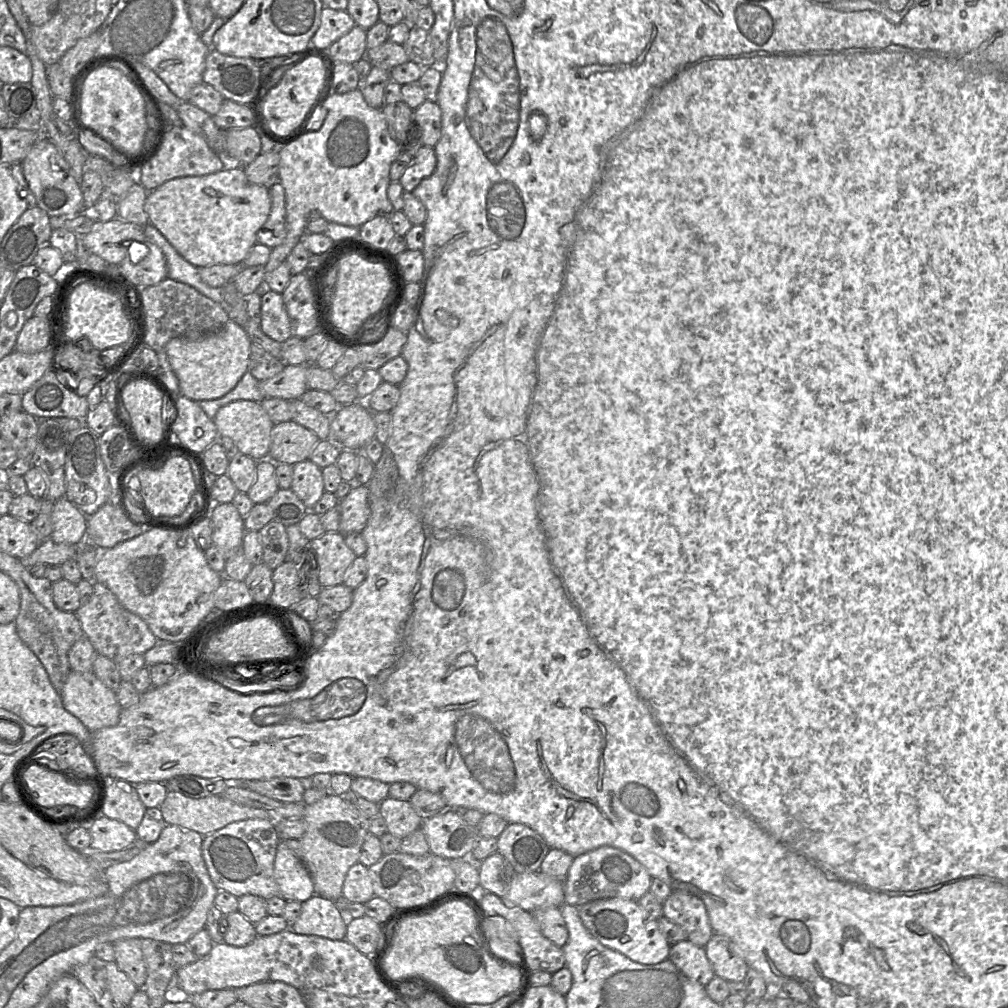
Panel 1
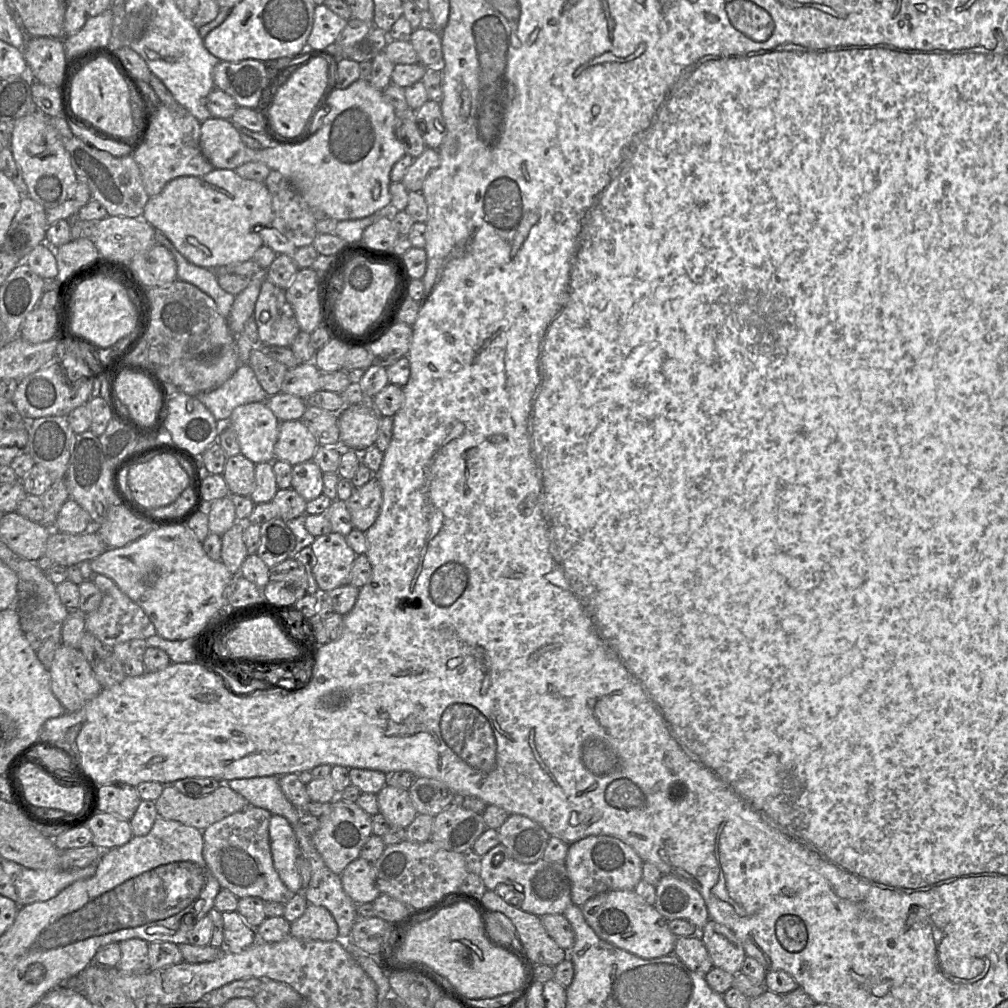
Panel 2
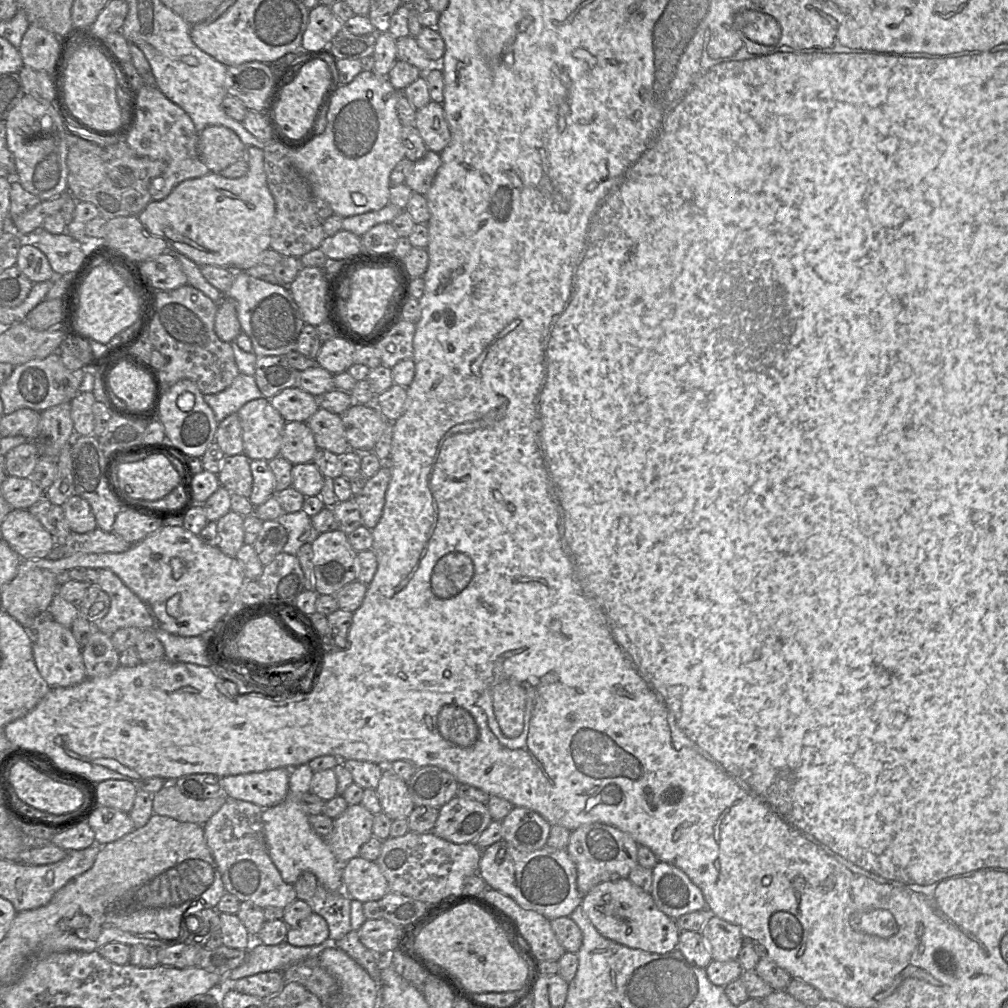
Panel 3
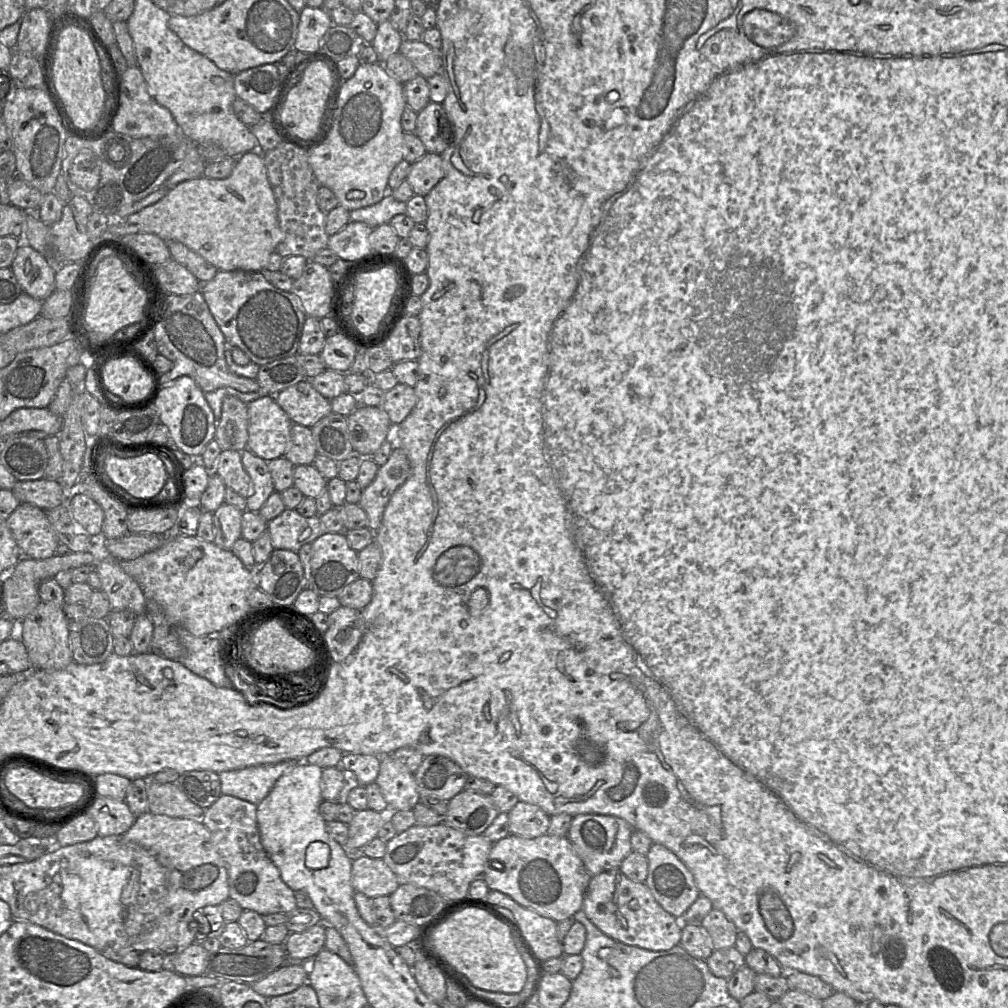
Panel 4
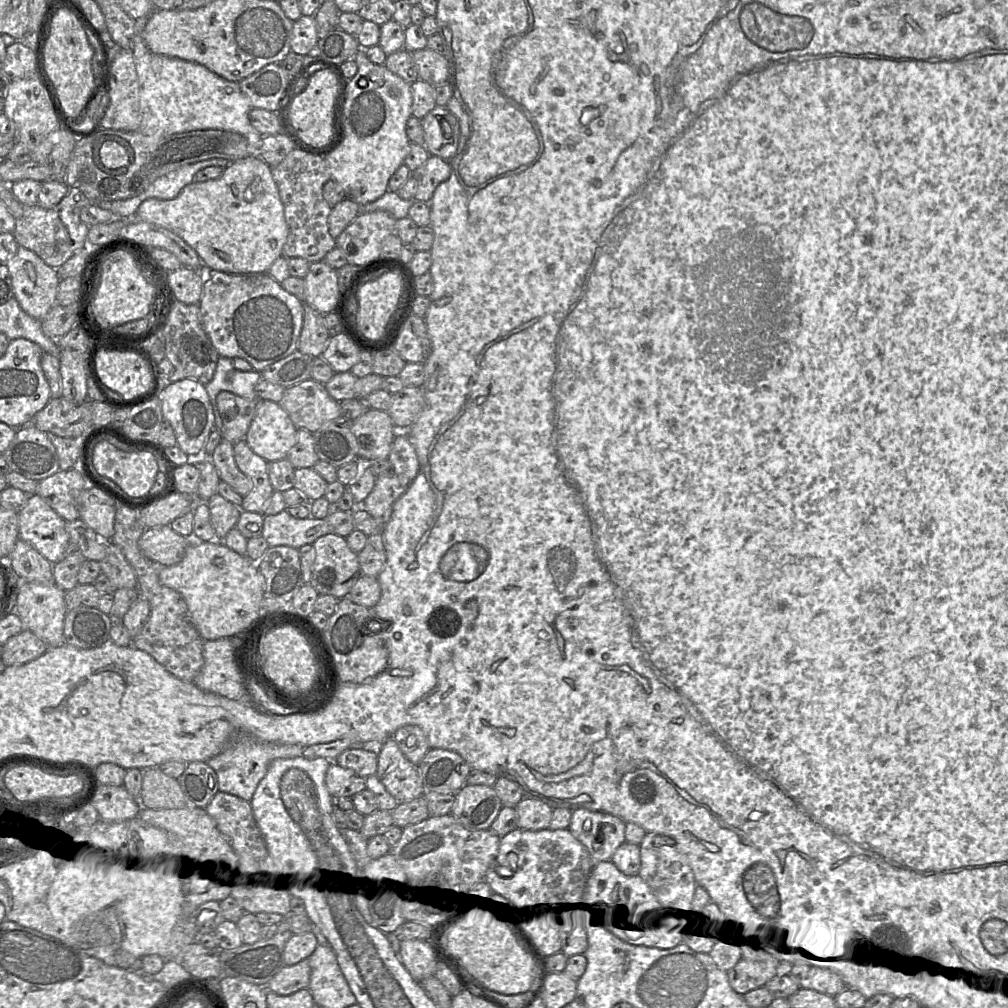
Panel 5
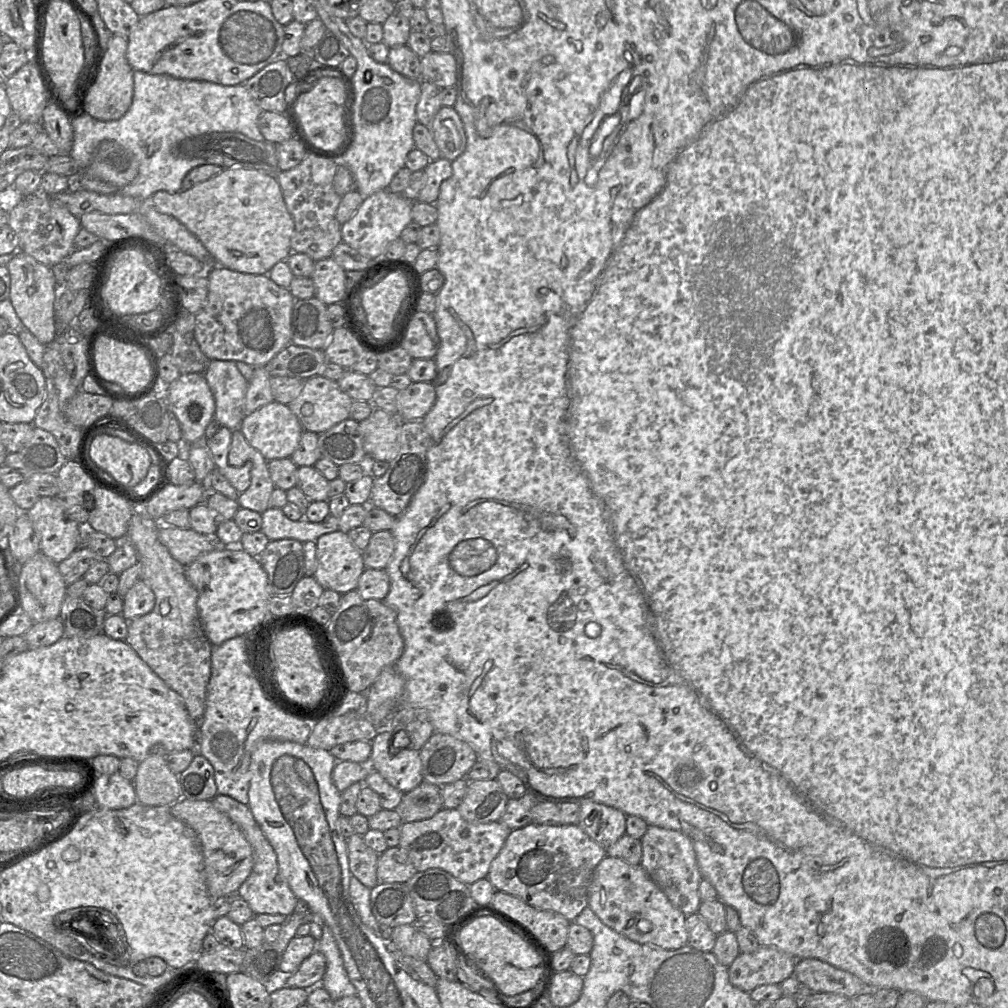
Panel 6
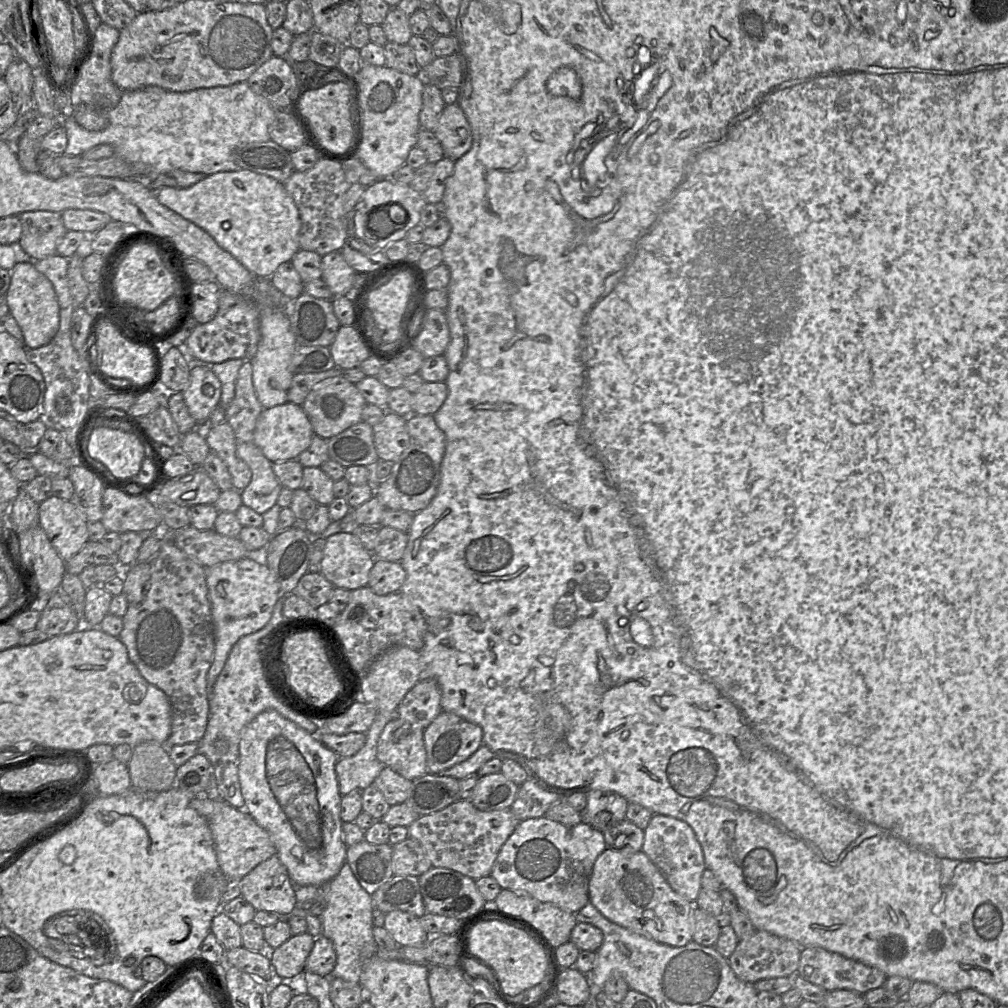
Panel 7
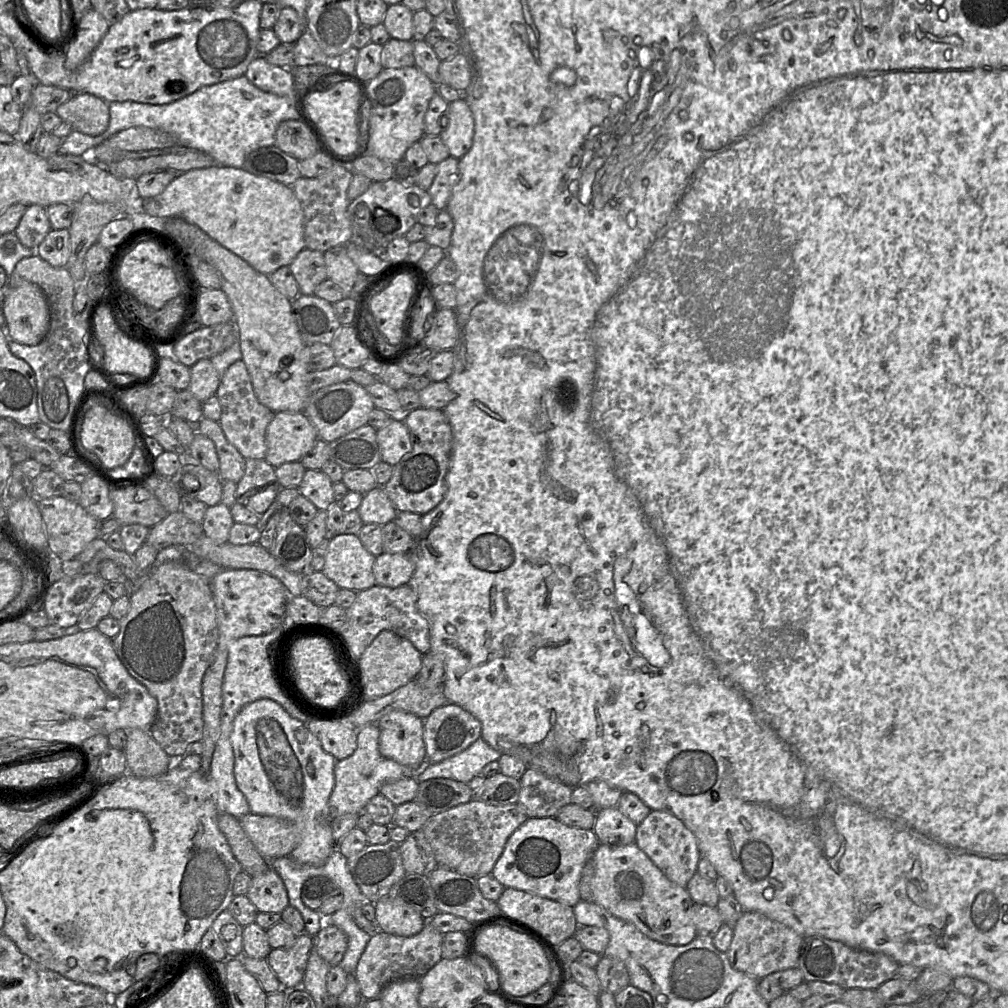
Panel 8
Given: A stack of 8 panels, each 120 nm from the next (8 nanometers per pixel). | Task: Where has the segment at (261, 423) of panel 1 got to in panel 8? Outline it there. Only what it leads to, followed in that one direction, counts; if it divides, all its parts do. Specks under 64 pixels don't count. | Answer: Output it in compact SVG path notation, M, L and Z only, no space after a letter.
M276 412L266 429L265 460L274 468L300 461L317 440L317 431L304 412Z

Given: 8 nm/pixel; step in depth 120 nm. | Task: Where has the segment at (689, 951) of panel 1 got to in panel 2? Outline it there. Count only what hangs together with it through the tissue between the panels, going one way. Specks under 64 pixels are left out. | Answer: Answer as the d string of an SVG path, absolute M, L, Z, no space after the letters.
M699 934L678 937L674 945L675 955L692 971L706 975L713 967L709 952Z

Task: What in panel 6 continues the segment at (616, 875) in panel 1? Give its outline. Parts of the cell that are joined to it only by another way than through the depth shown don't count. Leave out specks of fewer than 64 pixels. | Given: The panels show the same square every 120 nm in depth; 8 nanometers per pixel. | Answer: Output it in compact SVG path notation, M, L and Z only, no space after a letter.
M592 800L579 802L580 816L577 825L605 849L626 833L626 814Z

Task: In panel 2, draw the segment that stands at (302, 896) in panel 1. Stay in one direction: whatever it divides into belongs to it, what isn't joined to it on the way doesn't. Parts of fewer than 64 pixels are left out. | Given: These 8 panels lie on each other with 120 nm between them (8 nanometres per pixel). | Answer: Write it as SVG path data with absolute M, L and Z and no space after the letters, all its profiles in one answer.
M273 814L269 822L269 837L273 865L281 881L293 893L302 893L297 869L300 848L292 825L285 817Z

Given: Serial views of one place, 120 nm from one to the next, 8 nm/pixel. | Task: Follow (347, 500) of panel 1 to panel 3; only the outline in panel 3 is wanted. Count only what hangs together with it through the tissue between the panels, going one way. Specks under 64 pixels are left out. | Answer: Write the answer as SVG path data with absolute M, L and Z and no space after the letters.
M383 464L375 475L367 479L362 491L351 498L359 508L362 526L369 530L376 527L382 516L389 482L390 468Z

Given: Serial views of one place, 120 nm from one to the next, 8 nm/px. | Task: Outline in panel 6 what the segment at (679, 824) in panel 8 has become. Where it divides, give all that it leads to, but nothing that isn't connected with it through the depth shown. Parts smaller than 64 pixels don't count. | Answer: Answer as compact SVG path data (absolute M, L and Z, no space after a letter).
M649 825L641 838L641 866L664 892L671 904L686 916L697 913L702 902L699 883L702 879L692 841L683 833Z

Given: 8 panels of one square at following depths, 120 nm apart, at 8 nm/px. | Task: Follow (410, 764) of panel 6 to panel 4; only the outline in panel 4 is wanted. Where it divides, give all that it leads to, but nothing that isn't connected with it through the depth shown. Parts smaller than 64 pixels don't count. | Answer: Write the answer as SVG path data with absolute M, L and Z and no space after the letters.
M380 756L381 765L376 783L391 811L413 810L421 796L417 789L414 773L393 757Z

